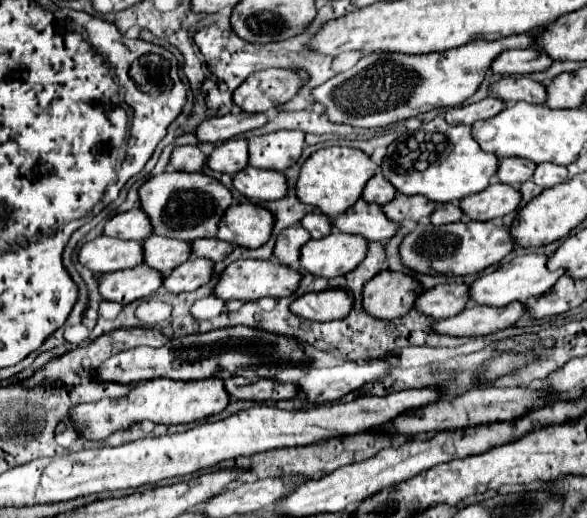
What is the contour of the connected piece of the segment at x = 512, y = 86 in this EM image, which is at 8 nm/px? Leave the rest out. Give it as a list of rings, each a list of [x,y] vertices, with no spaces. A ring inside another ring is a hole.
[[[504,77],[496,83],[490,85],[492,95],[502,99],[504,103],[516,103],[516,101],[526,101],[526,103],[544,103],[546,101],[546,89],[544,85],[536,83],[530,77]]]

